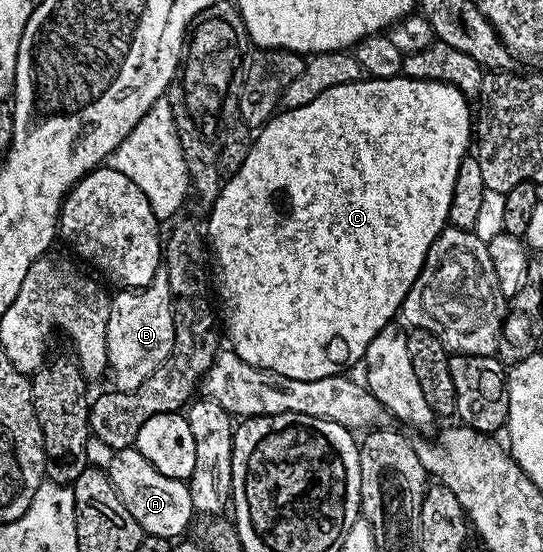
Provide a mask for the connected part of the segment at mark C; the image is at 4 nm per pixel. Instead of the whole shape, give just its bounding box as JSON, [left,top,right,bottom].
[205,76,473,380]

